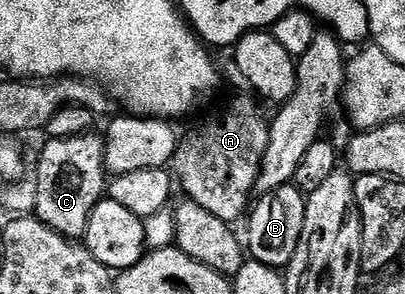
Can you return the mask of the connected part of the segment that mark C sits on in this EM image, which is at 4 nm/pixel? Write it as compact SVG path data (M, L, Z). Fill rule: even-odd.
M99 133L74 135L68 139L47 139L39 164L35 167L34 218L40 219L49 229L61 233L67 239L79 241L89 229L89 217L109 187L109 172L103 166L104 136Z

